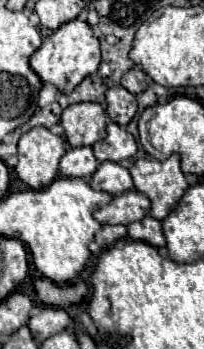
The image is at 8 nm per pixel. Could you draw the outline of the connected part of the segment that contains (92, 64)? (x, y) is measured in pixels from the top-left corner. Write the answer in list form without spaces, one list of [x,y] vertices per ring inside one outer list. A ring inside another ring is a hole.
[[[77,18],[61,24],[61,28],[53,30],[47,38],[43,38],[41,48],[31,56],[31,68],[39,74],[43,82],[55,84],[61,92],[71,92],[85,76],[93,74],[101,62],[99,38],[93,34],[93,28]]]

